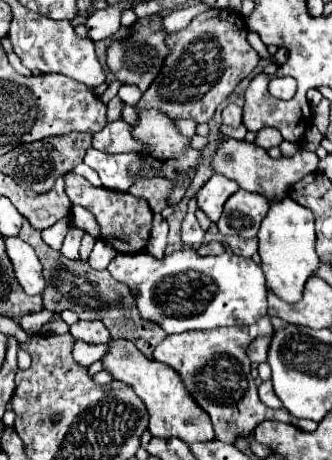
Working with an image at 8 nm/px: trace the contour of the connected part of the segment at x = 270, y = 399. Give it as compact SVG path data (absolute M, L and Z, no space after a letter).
M265 381L265 383L259 385L259 399L261 399L267 407L271 407L271 409L279 409L279 407L281 407L281 401L277 399L277 395L275 395L275 391L273 391L271 381Z

